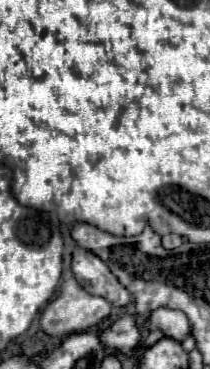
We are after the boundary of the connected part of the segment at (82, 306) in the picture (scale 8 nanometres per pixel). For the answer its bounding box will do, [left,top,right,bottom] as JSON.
[39,279,111,337]

